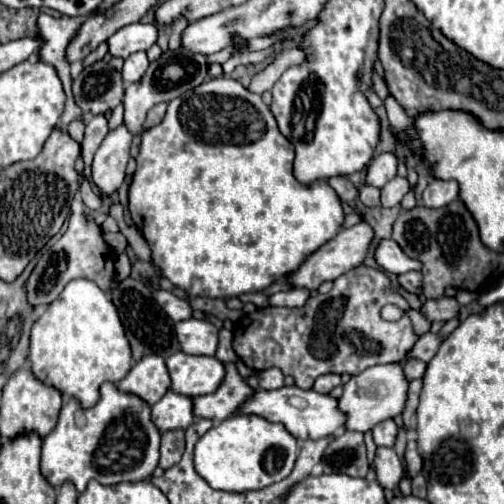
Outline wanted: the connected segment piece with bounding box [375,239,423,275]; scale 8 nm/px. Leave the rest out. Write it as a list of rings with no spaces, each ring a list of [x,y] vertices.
[[[383,239],[379,243],[379,247],[375,251],[375,259],[385,271],[395,273],[395,275],[401,275],[407,271],[421,271],[421,267],[423,267],[423,263],[419,259],[407,257],[393,239]]]

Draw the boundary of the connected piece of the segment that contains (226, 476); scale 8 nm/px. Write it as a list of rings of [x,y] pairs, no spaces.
[[[237,413],[229,419],[221,421],[219,425],[213,425],[195,445],[195,471],[213,487],[221,491],[231,493],[245,493],[269,487],[281,479],[285,479],[297,459],[297,439],[281,425],[281,423],[269,423],[259,415],[245,415]]]

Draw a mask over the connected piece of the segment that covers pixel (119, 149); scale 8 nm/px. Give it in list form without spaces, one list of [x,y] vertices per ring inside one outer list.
[[[123,123],[117,129],[111,129],[101,141],[93,159],[93,181],[103,195],[113,195],[121,187],[129,161],[131,141],[133,135]]]

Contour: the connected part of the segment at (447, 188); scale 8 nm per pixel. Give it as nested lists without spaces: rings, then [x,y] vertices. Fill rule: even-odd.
[[[433,179],[427,189],[423,191],[423,205],[427,207],[445,207],[453,199],[459,197],[459,183],[457,181],[443,181]]]

